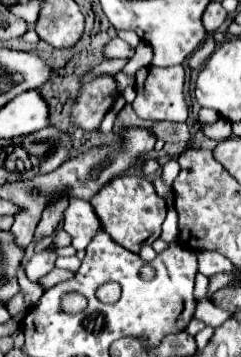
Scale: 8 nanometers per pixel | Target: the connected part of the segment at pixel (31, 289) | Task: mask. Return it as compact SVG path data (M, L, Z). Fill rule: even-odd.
M22 266L18 269L17 277L21 289L28 295L26 297L29 303L28 307L34 306L45 292L44 288L38 282L32 282L28 279Z

